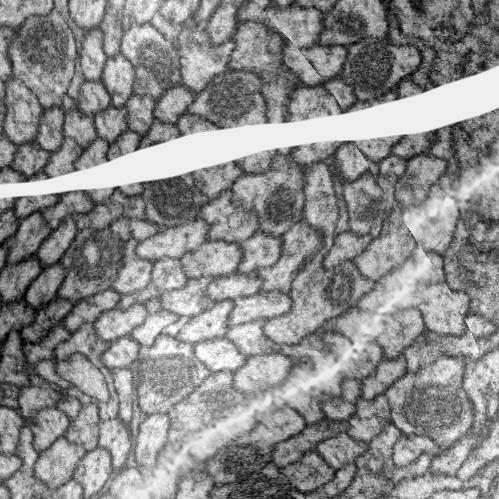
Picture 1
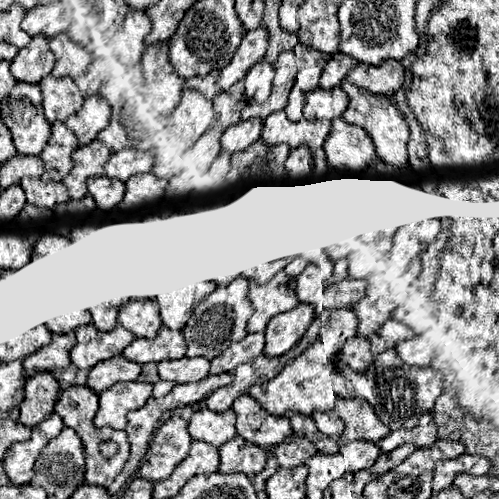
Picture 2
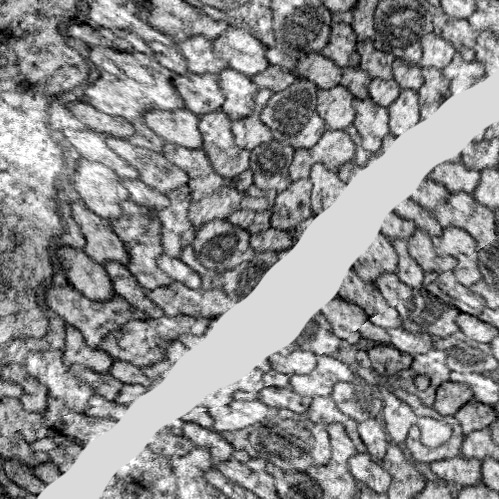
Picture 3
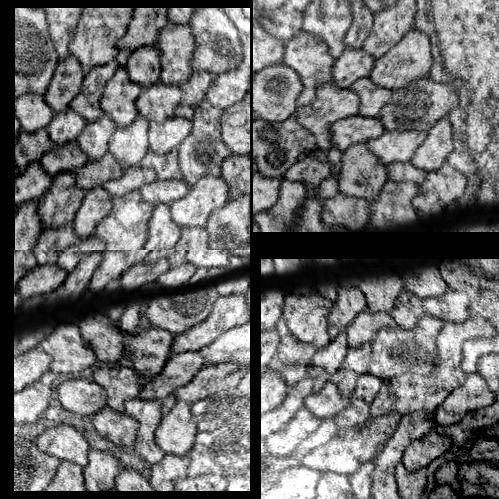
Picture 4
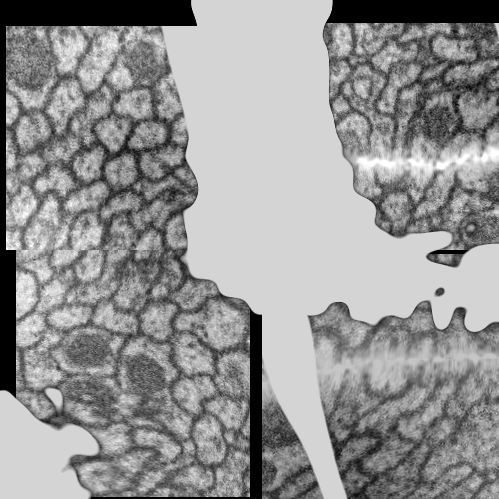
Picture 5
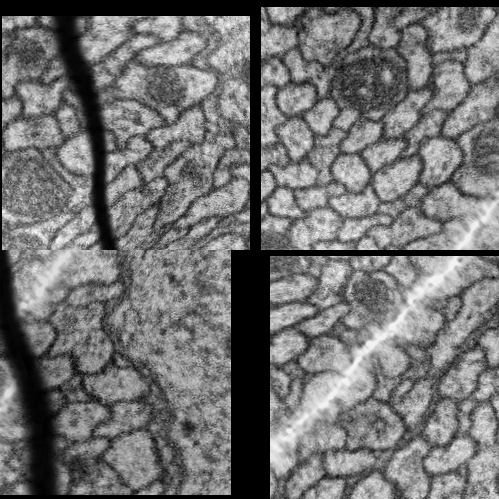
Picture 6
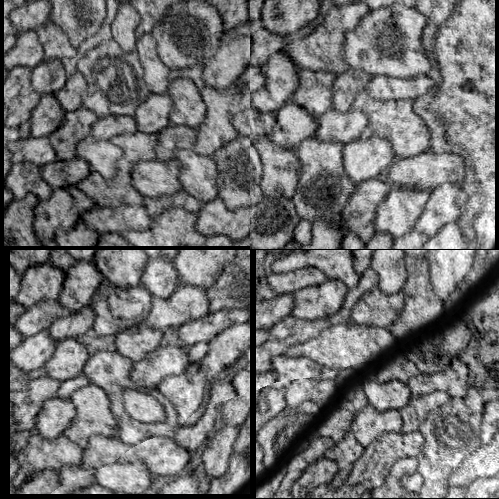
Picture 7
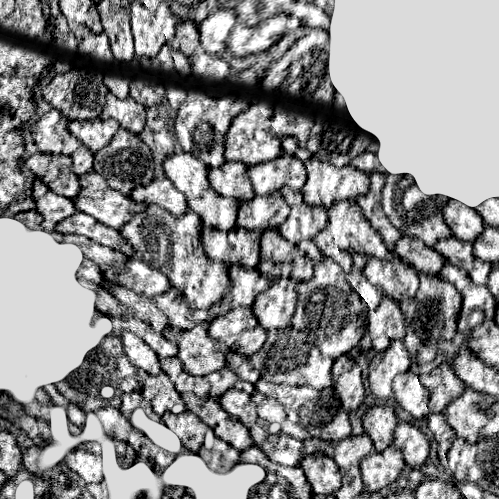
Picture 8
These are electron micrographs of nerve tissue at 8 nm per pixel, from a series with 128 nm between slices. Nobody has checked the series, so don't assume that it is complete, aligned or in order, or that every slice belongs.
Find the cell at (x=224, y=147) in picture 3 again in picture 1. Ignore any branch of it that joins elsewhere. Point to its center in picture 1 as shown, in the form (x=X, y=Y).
(x=313, y=109)

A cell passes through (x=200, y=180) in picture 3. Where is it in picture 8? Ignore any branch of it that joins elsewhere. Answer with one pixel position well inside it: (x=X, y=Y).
(x=132, y=116)

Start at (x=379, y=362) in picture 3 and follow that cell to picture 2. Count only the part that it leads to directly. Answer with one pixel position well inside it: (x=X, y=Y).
(x=118, y=401)

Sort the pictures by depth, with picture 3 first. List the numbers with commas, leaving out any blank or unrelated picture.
3, 6, 7, 2, 5, 4, 1, 8

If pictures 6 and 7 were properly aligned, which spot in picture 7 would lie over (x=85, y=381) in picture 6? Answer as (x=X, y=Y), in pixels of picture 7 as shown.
(x=395, y=172)

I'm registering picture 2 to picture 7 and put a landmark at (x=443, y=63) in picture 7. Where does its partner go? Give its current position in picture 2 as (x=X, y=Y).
(x=423, y=57)

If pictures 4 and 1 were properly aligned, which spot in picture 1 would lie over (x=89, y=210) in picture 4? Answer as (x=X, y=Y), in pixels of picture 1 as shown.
(x=55, y=248)

